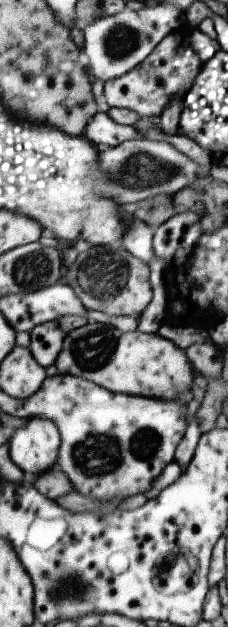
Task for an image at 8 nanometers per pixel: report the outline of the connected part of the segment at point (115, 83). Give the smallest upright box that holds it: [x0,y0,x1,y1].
[104,33,202,119]

